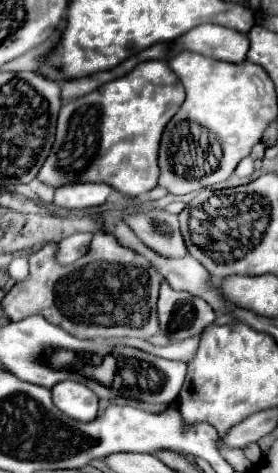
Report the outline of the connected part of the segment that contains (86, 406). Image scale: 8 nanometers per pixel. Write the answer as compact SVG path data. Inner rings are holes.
M63 381L57 383L53 389L53 405L69 415L71 419L77 419L81 423L89 423L97 419L99 415L99 399L93 395L93 391L77 381Z

